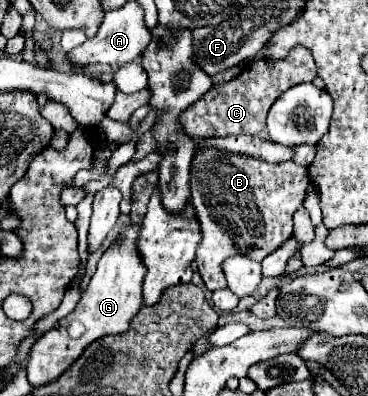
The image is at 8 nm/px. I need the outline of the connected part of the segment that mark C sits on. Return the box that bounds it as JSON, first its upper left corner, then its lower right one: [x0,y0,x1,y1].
[183,46,317,138]

